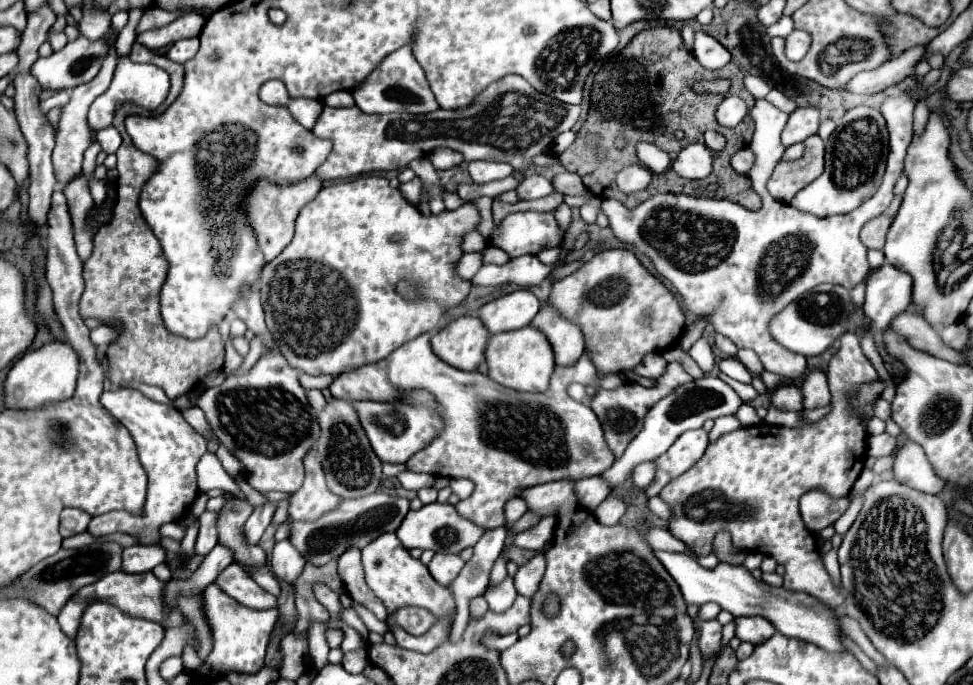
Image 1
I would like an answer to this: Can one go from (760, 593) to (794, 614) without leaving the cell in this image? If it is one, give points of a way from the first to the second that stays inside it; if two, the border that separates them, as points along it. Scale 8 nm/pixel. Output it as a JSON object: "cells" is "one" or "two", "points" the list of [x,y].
{"cells":"one","points":[[777,604]]}

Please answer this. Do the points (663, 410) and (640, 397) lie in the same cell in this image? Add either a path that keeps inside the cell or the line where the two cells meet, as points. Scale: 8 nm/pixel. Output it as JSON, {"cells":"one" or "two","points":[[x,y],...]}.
{"cells":"two","points":[[634,439],[644,428],[644,419],[649,408],[654,406],[659,400],[672,394],[679,386],[691,382]]}

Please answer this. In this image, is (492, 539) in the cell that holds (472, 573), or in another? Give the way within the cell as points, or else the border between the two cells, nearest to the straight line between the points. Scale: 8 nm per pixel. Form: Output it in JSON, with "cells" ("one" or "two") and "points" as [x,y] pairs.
{"cells":"one","points":[[484,557]]}

